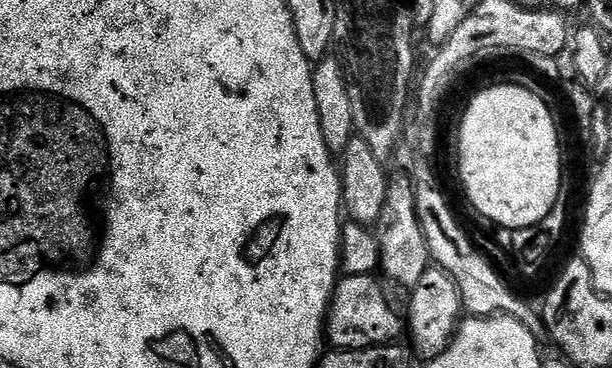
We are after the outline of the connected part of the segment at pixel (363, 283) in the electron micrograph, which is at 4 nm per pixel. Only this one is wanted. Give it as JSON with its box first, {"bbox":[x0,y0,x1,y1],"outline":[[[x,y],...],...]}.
{"bbox":[325,274,402,349],"outline":[[[363,274],[342,275],[338,279],[325,321],[325,335],[334,349],[377,348],[380,344],[397,342],[402,339],[402,313],[400,316],[396,306],[389,304],[389,296],[377,279],[376,275],[364,276]]]}

